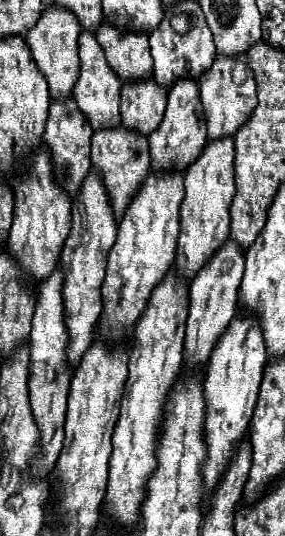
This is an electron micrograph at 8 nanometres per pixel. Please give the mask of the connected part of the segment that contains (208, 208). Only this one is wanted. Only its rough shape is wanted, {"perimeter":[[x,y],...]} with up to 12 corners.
{"perimeter":[[233,138],[185,174],[175,272],[187,284],[229,238]]}

